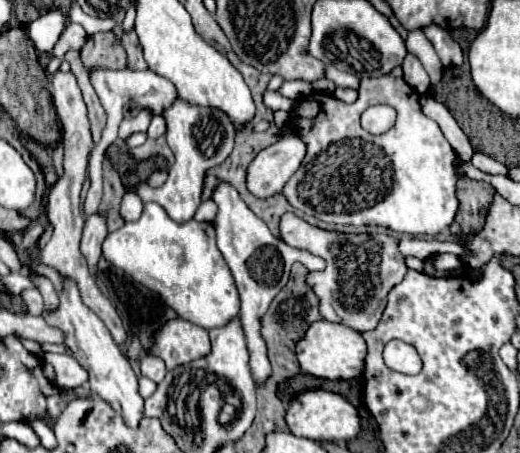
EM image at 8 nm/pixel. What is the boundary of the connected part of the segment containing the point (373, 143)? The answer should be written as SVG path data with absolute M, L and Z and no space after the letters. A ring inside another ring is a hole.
M383 75L377 79L361 79L359 97L351 105L337 101L333 95L313 93L305 97L299 103L299 107L291 113L275 111L275 123L279 127L291 123L299 131L301 139L307 143L305 163L301 163L291 181L283 187L283 195L295 209L301 209L307 215L315 215L317 219L327 223L341 223L355 227L379 225L407 235L437 237L443 229L447 229L453 223L455 213L459 211L459 199L457 199L459 173L453 167L455 151L443 137L439 125L423 115L419 105L419 93L413 87L409 87L403 79L397 79L393 75ZM379 103L397 109L397 123L385 135L371 135L363 131L363 127L359 125L359 117L367 107ZM313 105L321 105L315 115Z

